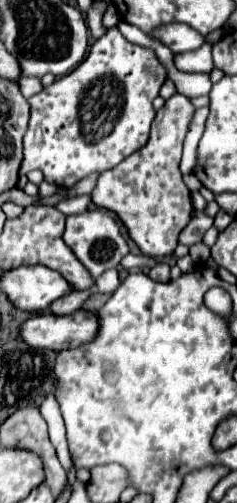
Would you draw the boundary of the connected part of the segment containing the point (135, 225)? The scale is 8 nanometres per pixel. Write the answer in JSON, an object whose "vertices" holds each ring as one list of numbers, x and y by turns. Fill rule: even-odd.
{"vertices":[[179,92,173,94,155,116,149,142,139,148,139,152,123,160,123,164,117,164,115,168,103,172,97,180,95,190,91,192,93,204,115,212,127,226,131,240,145,256,151,258,167,256,175,250,177,236,193,214,191,192,185,186,179,170,183,140,193,112,195,108,187,96]]}

